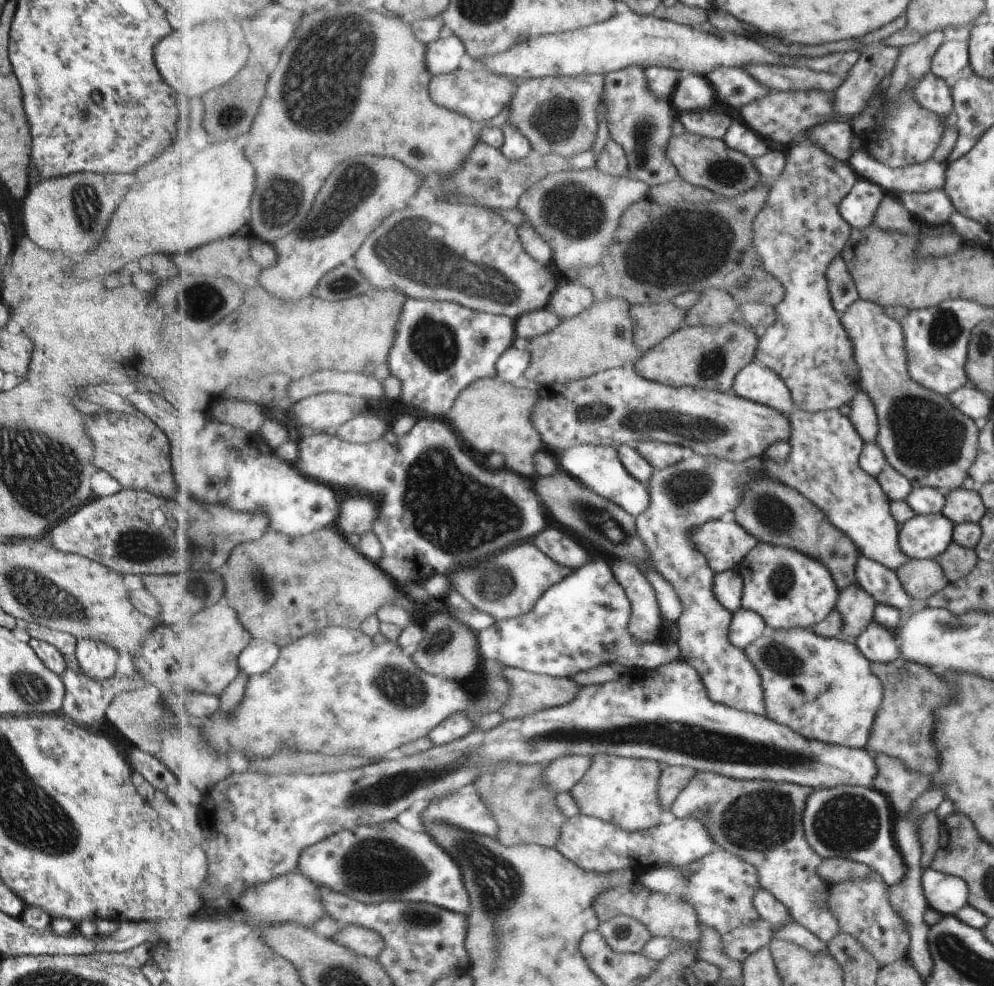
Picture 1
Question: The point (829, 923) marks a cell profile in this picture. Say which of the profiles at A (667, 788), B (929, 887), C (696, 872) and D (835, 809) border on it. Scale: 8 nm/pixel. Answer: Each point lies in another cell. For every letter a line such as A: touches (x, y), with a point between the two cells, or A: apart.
A: touches (682, 791)
B: apart
C: touches (744, 860)
D: touches (804, 828)

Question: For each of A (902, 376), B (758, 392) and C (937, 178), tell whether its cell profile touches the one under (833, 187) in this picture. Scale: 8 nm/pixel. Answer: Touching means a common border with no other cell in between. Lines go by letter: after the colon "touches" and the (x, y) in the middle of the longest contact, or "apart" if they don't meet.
A: touches (844, 328)
B: touches (780, 379)
C: touches (852, 168)

